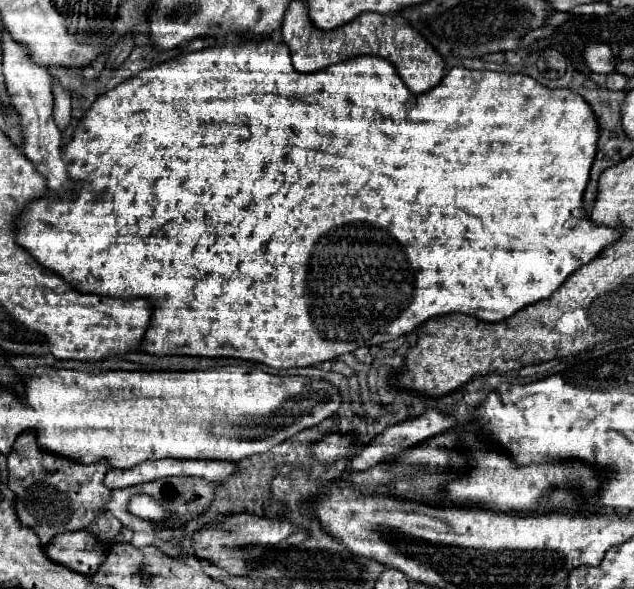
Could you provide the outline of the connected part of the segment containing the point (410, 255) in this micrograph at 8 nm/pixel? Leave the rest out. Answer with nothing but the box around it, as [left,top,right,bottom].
[18,37,618,369]

